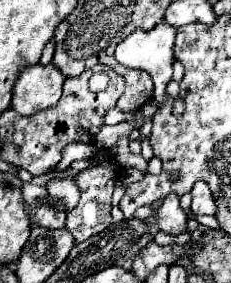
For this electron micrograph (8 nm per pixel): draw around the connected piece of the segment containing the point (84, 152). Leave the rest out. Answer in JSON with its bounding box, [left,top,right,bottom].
[59,140,93,168]

